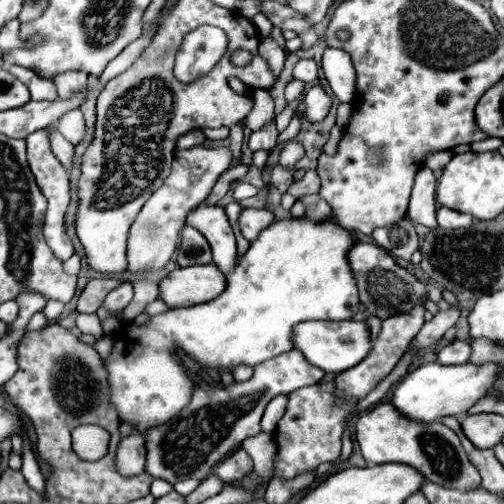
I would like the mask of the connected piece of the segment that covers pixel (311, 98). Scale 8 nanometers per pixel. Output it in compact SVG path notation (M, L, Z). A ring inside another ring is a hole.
M314 85L306 91L304 103L306 103L304 117L310 119L310 121L322 121L328 115L330 105L332 105L330 97L324 93L324 89L320 85Z

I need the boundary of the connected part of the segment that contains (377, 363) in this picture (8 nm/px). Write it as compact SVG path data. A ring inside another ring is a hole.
M416 305L410 313L404 313L404 315L394 315L386 321L382 321L382 331L380 335L376 335L374 339L374 347L372 351L368 353L368 357L358 363L356 367L348 369L348 371L342 371L338 377L336 377L336 387L338 387L338 393L340 395L348 395L348 397L366 397L394 367L396 363L402 359L402 355L406 353L408 349L408 343L416 337L416 333L420 331L420 327L424 325L424 313L426 309L422 305Z

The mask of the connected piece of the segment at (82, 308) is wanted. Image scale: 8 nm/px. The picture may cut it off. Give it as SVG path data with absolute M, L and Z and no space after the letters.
M92 279L80 293L76 311L78 313L96 313L96 309L102 305L104 297L118 285L120 285L120 281L116 281L116 279Z

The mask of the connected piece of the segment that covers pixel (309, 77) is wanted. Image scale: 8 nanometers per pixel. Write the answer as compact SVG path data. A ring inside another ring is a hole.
M300 59L294 67L294 79L302 79L306 83L312 83L318 79L318 65L314 59Z

